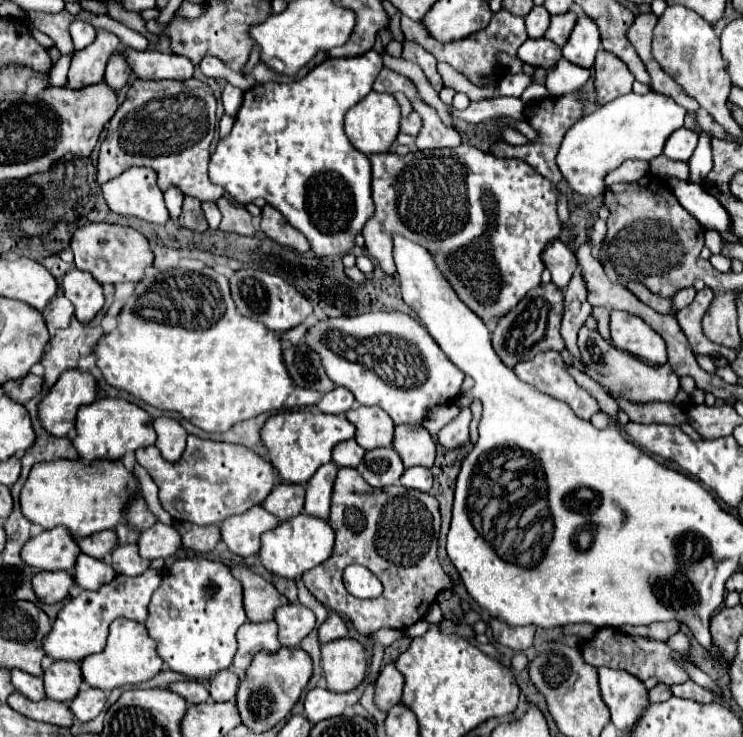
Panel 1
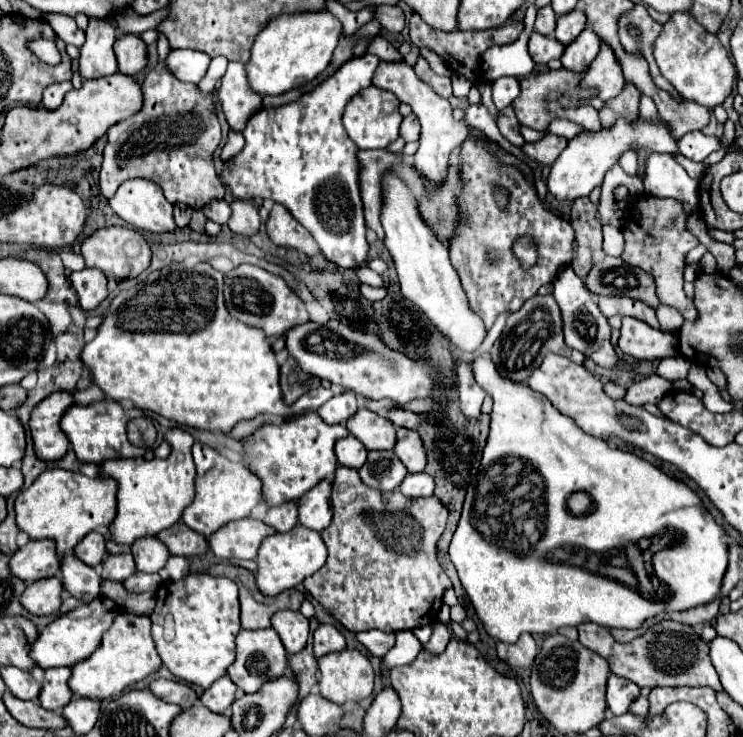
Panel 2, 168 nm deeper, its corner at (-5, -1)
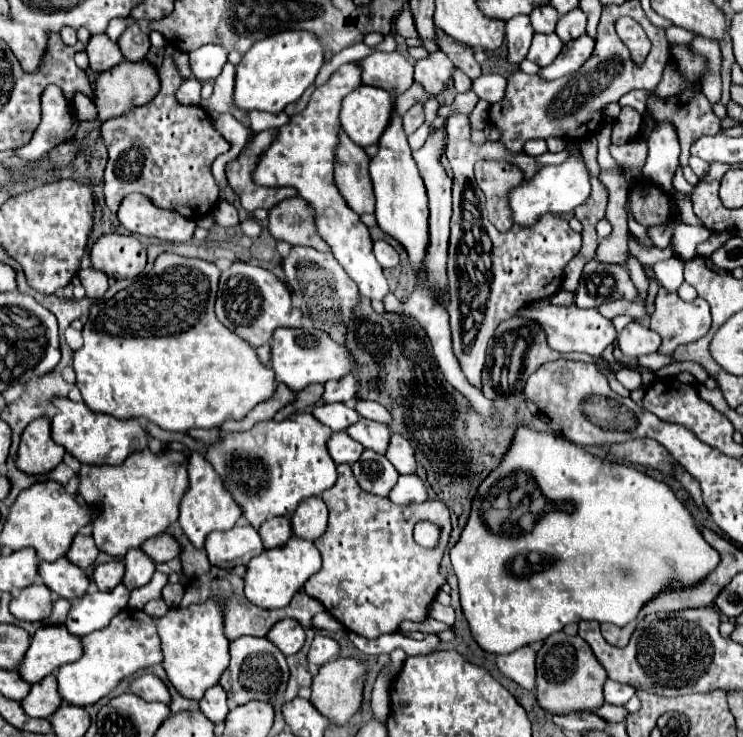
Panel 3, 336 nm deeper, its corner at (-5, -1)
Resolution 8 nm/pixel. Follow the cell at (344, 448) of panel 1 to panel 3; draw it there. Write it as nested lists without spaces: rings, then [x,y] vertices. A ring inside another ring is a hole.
[[[342,431],[342,433],[332,433],[332,437],[328,439],[328,451],[336,463],[352,465],[354,461],[358,461],[364,447],[352,437],[348,437],[348,433]]]

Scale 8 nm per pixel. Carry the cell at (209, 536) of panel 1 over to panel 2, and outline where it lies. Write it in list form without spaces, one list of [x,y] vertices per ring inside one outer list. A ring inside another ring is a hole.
[[[182,521],[172,525],[170,529],[160,531],[158,537],[166,543],[172,555],[200,557],[208,551],[208,539],[200,533],[194,533],[188,525],[182,525]]]

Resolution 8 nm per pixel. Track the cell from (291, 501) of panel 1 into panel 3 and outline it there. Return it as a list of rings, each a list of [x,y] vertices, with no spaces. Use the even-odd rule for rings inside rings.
[[[272,517],[270,521],[266,521],[266,525],[262,525],[262,529],[258,533],[260,533],[264,549],[280,547],[292,537],[290,519],[286,519],[286,517]]]

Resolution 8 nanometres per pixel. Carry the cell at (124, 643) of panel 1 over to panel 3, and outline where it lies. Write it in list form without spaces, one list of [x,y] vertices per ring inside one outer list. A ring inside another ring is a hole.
[[[124,609],[112,619],[108,627],[94,631],[90,635],[84,635],[80,641],[84,649],[82,657],[74,663],[62,665],[56,673],[58,693],[62,701],[76,707],[88,707],[96,703],[98,699],[106,697],[118,685],[120,679],[162,661],[156,621],[144,611]]]

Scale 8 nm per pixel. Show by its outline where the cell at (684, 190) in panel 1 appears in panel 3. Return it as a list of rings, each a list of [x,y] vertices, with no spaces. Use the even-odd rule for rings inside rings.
[[[668,121],[654,123],[654,129],[650,131],[646,143],[648,143],[648,159],[642,169],[642,175],[670,193],[672,177],[678,167],[678,155],[680,155],[680,143],[674,125],[670,125]]]

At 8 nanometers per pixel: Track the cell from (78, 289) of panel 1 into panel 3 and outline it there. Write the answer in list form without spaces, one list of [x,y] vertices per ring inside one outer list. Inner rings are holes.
[[[88,267],[88,269],[78,271],[78,279],[82,281],[82,285],[86,289],[86,297],[90,297],[90,299],[102,299],[104,297],[104,293],[108,289],[106,273]]]

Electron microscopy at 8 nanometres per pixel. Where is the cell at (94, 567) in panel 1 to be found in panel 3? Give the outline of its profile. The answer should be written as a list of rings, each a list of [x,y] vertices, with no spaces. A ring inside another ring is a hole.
[[[60,557],[54,563],[40,563],[38,575],[52,593],[56,593],[58,597],[64,597],[68,601],[74,601],[74,599],[80,599],[82,595],[86,595],[88,585],[90,585],[90,579],[84,575],[84,571],[70,565],[70,561],[66,561],[66,557]]]

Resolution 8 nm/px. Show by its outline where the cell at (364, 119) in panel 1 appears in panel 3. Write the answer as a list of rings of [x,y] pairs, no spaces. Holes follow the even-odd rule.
[[[360,85],[342,101],[340,123],[348,137],[360,145],[378,143],[384,127],[390,121],[392,95],[380,87]]]

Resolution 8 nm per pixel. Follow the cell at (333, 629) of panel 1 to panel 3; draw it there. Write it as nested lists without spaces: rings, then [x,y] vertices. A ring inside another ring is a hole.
[[[316,635],[310,645],[310,651],[308,651],[308,663],[320,667],[328,661],[334,661],[338,657],[338,653],[340,653],[340,645],[332,637]]]

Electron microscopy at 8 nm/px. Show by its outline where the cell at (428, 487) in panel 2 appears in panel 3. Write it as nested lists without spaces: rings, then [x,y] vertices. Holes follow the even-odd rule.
[[[400,475],[398,483],[390,491],[390,501],[396,505],[408,505],[408,503],[424,503],[428,499],[426,487],[422,479],[416,475]]]

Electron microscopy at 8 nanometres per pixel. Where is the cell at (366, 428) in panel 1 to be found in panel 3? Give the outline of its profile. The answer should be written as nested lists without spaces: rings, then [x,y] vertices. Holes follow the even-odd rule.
[[[360,419],[354,425],[350,425],[346,429],[346,433],[356,439],[358,443],[362,443],[366,449],[372,449],[380,455],[386,453],[388,441],[390,441],[390,431],[384,423],[376,423],[376,421],[368,421],[368,419]]]

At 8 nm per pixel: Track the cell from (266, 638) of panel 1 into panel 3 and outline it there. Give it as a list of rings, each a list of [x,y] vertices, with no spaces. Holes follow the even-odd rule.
[[[240,637],[230,643],[230,665],[220,677],[220,685],[228,693],[228,701],[230,701],[230,695],[234,695],[238,705],[246,705],[248,701],[252,701],[254,695],[260,695],[262,697],[260,701],[268,701],[268,695],[276,695],[278,689],[286,689],[286,683],[288,683],[286,657],[270,641],[266,641],[264,637],[260,637],[260,639],[258,637]]]

